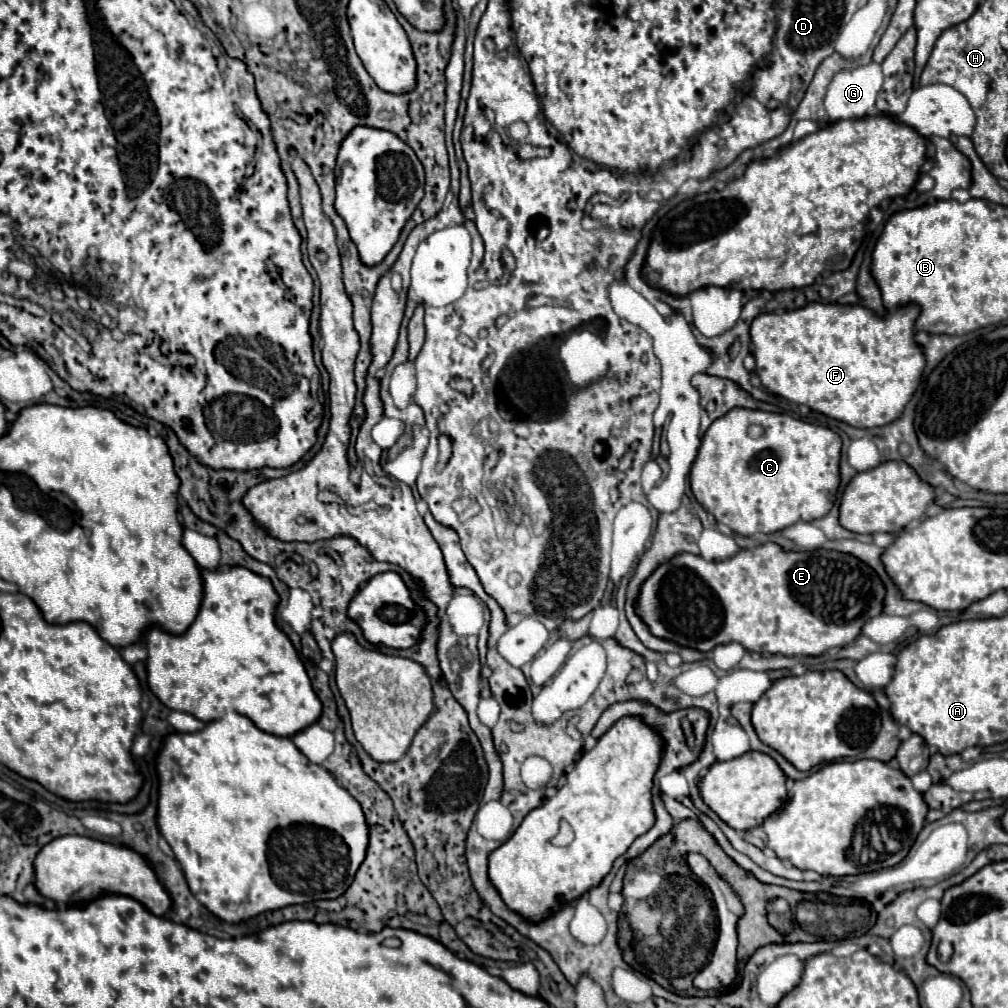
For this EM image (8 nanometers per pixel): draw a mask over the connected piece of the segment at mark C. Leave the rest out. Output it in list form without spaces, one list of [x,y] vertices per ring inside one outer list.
[[[736,407],[736,411],[728,411],[724,419],[716,419],[704,433],[690,471],[690,487],[702,507],[734,533],[744,537],[754,533],[776,533],[794,523],[828,515],[840,487],[840,451],[842,439],[828,427],[812,425],[786,413]]]

